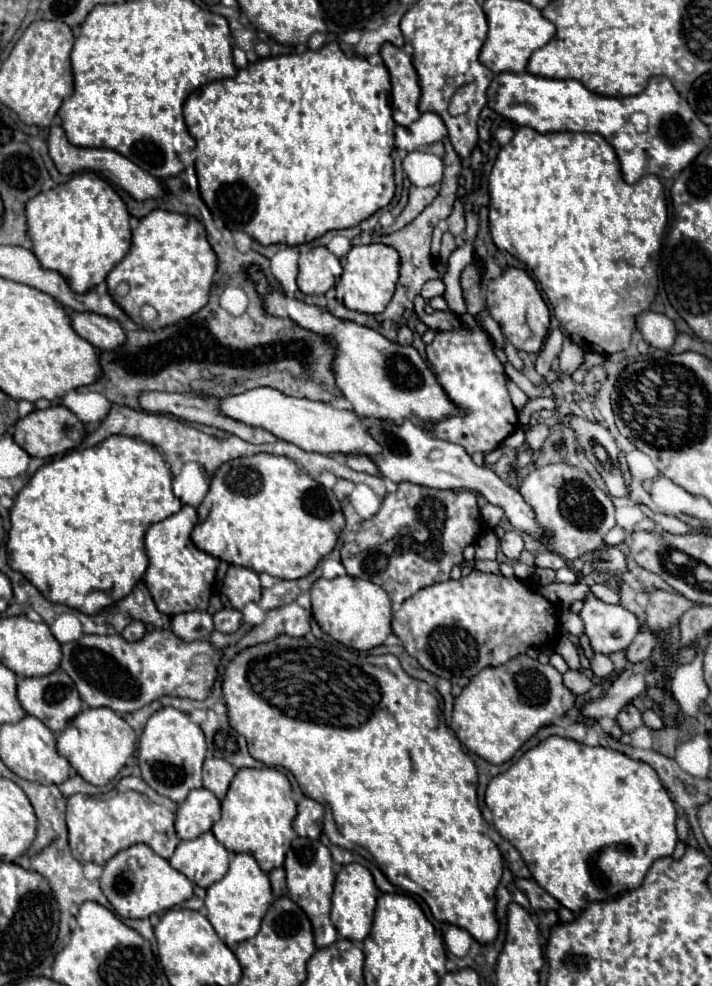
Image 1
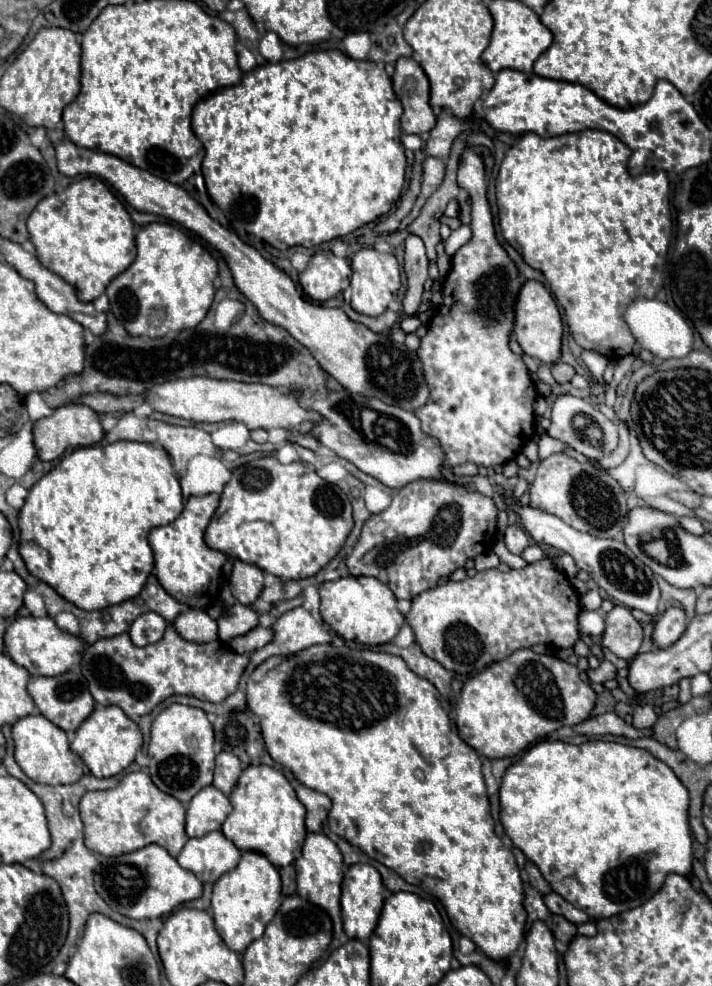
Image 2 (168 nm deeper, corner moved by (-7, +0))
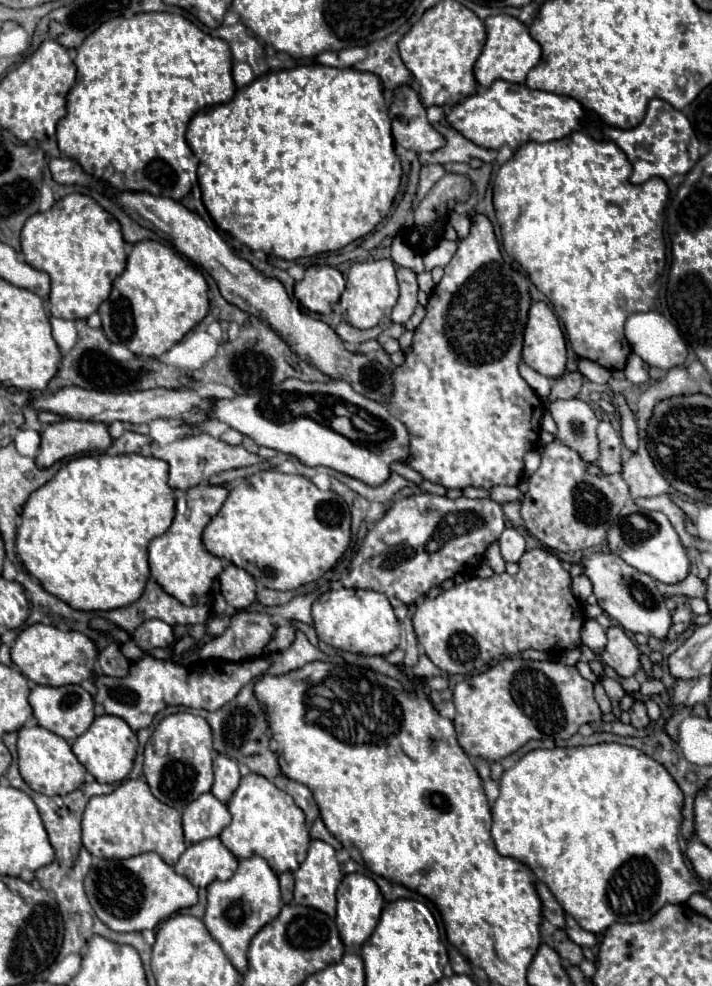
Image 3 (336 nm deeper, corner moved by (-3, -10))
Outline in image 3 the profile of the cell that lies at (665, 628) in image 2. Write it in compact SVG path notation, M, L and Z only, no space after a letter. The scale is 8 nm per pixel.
M682 604L678 606L674 612L672 612L672 626L668 630L668 640L676 640L678 636L682 636L692 624L692 610L688 604Z

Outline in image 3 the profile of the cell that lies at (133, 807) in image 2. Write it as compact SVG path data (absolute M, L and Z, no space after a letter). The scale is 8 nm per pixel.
M124 780L112 794L106 796L94 796L86 804L84 816L82 816L82 844L84 848L96 856L96 858L132 858L144 852L156 852L168 866L174 866L182 852L186 850L184 834L182 834L182 816L178 810L162 804L156 800L144 780Z

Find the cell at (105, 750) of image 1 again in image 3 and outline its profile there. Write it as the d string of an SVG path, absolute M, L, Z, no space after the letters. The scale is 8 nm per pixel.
M98 716L92 726L74 740L72 744L72 752L78 758L78 762L100 782L100 784L114 784L120 782L128 776L128 772L132 770L134 764L134 756L136 756L136 748L138 748L138 740L136 740L136 732L122 720L116 716Z

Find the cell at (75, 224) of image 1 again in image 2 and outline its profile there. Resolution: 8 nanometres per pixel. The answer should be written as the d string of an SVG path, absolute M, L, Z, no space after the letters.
M96 176L76 180L62 192L40 200L28 216L28 234L38 260L72 284L80 302L92 302L104 294L110 280L136 258L134 224L124 204Z

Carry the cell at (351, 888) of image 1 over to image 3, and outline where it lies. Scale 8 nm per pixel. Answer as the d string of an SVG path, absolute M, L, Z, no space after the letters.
M348 874L344 878L344 884L338 888L336 898L338 898L336 926L338 926L340 938L346 948L352 948L352 946L360 948L370 938L370 934L374 932L374 928L378 924L378 918L380 918L380 912L384 906L384 898L382 898L376 882L362 874Z

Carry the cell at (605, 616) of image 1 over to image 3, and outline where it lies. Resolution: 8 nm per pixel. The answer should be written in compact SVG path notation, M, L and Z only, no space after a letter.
M620 626L608 628L608 644L602 652L602 660L618 676L634 676L640 670L640 652Z

